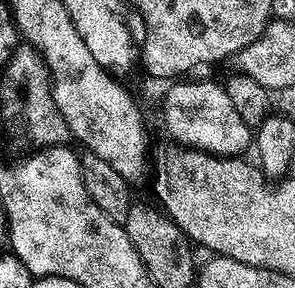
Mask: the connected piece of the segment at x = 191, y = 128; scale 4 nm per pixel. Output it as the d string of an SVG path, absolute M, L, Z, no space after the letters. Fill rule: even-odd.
M176 81L171 84L168 96L164 99L164 123L175 142L186 146L199 148L203 145L216 153L232 153L235 147L240 147L244 142L249 142L250 128L248 123L242 119L242 113L234 109L234 101L226 93L226 89L217 83L184 83L188 81Z

